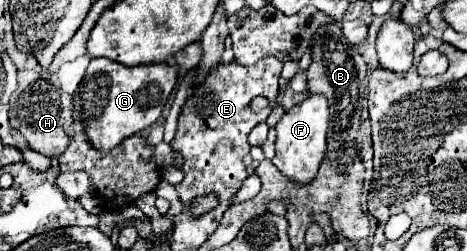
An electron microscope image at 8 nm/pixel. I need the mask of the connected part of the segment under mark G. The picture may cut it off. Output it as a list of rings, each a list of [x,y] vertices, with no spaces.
[[[93,58],[79,90],[75,92],[75,110],[81,114],[83,132],[91,138],[91,146],[97,150],[113,150],[125,138],[149,128],[163,112],[171,90],[177,84],[177,70],[169,64],[151,64],[151,66],[119,66],[107,58]]]

